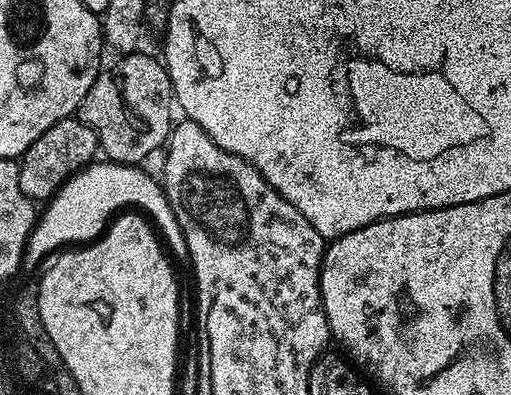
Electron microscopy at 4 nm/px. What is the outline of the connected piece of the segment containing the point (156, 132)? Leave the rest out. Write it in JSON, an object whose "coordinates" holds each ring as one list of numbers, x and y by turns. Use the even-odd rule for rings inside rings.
{"coordinates":[[140,53,122,54,114,67,106,66,97,76,95,85,87,89,87,97,83,97,79,108,79,118,86,123,97,138,100,154,106,160,118,165,141,165,152,151,160,152,166,146,174,126,173,111,175,100,173,86,169,80,169,71,160,58,152,59,149,55]]}

